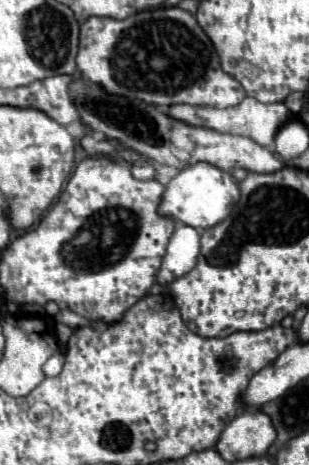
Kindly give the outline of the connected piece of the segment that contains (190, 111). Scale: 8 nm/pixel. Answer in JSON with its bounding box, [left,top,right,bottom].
[167,96,293,146]

